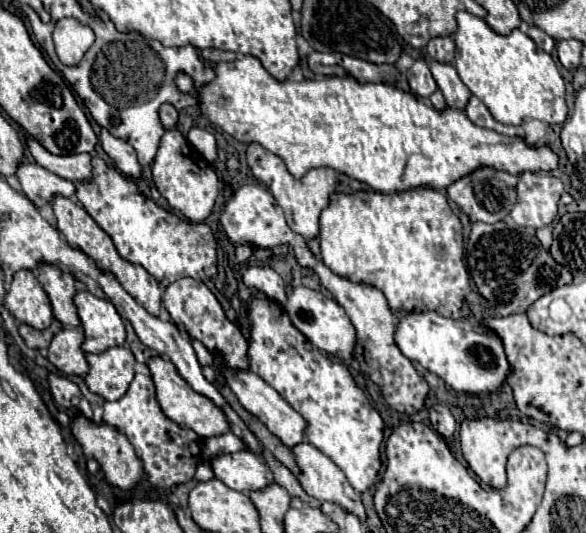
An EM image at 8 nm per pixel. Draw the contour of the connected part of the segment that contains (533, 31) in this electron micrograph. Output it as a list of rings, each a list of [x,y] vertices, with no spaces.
[[[529,26],[527,28],[527,34],[529,34],[529,38],[539,46],[539,48],[543,48],[545,52],[553,52],[553,48],[555,48],[555,40],[547,34],[547,32],[543,32],[541,28],[537,28],[537,26]]]

